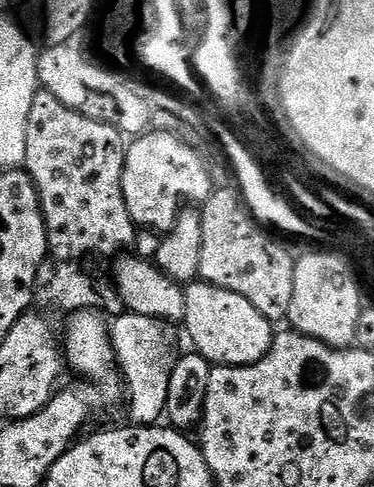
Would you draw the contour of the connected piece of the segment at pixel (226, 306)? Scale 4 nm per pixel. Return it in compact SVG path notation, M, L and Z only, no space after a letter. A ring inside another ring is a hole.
M194 280L184 287L185 316L183 327L193 341L192 349L205 357L213 366L250 366L273 347L274 323L235 292L213 286L209 282Z

